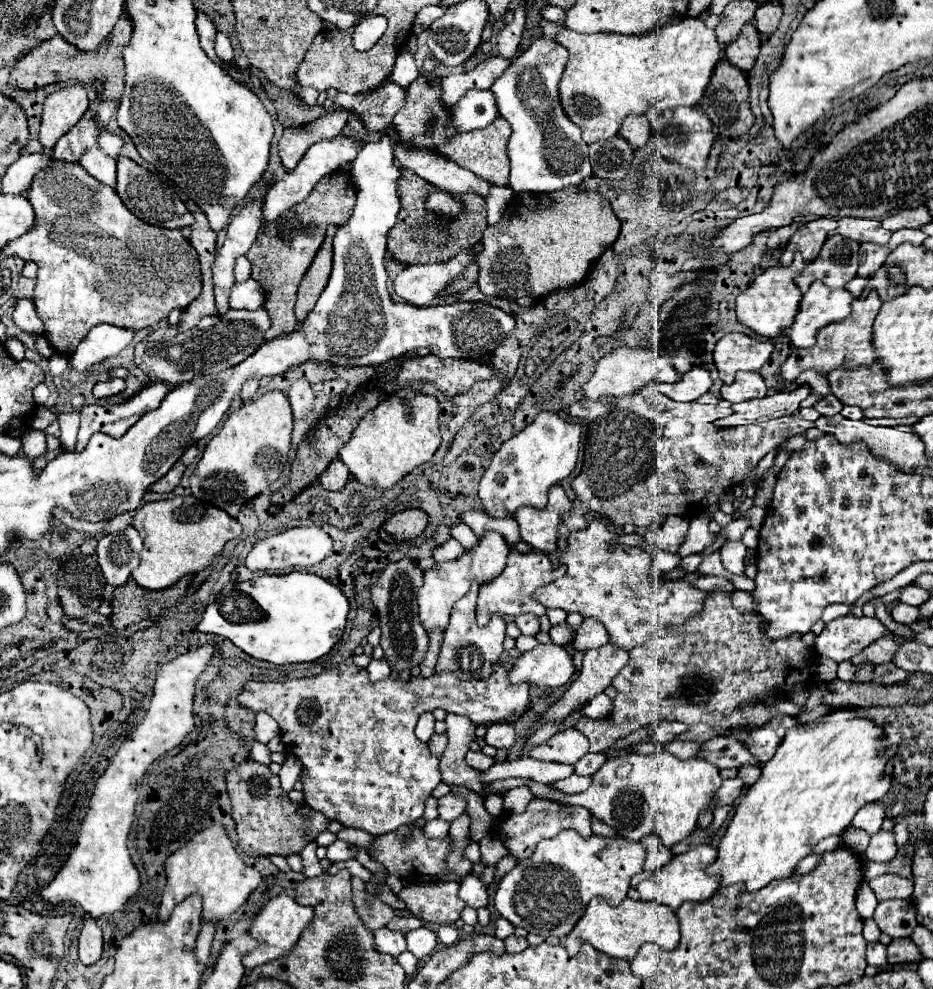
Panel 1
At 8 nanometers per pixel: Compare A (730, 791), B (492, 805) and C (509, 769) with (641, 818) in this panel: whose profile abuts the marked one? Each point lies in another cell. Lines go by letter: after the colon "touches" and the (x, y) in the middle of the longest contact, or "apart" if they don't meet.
A: touches (715, 793)
B: touches (495, 793)
C: touches (519, 777)

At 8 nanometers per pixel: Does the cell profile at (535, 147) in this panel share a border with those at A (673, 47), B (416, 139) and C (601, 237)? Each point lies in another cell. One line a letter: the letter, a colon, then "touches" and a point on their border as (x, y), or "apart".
A: touches (562, 99)
B: touches (506, 146)
C: touches (562, 189)

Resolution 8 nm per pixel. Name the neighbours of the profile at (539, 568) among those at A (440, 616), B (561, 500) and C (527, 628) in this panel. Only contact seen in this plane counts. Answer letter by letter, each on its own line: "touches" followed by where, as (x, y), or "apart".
A: touches (501, 571)
B: touches (541, 551)
C: touches (528, 613)

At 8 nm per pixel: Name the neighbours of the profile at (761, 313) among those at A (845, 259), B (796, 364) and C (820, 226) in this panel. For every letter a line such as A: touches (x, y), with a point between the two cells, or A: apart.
A: touches (797, 284)
B: apart
C: touches (784, 266)

